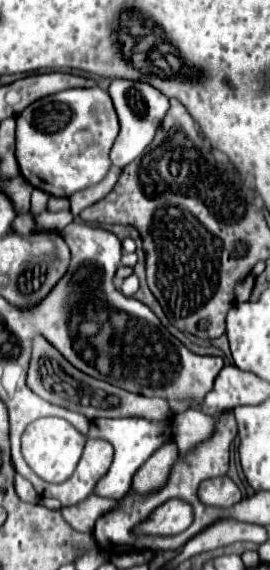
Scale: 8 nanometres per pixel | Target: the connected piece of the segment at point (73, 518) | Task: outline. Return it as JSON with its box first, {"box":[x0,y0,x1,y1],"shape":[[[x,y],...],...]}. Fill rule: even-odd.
{"box":[60,495,108,533],"shape":[[[90,495],[88,499],[84,499],[82,503],[70,505],[70,507],[62,507],[60,513],[64,517],[64,521],[82,533],[90,533],[94,529],[96,517],[100,513],[104,513],[108,509],[108,499],[102,499],[98,495]]]}

